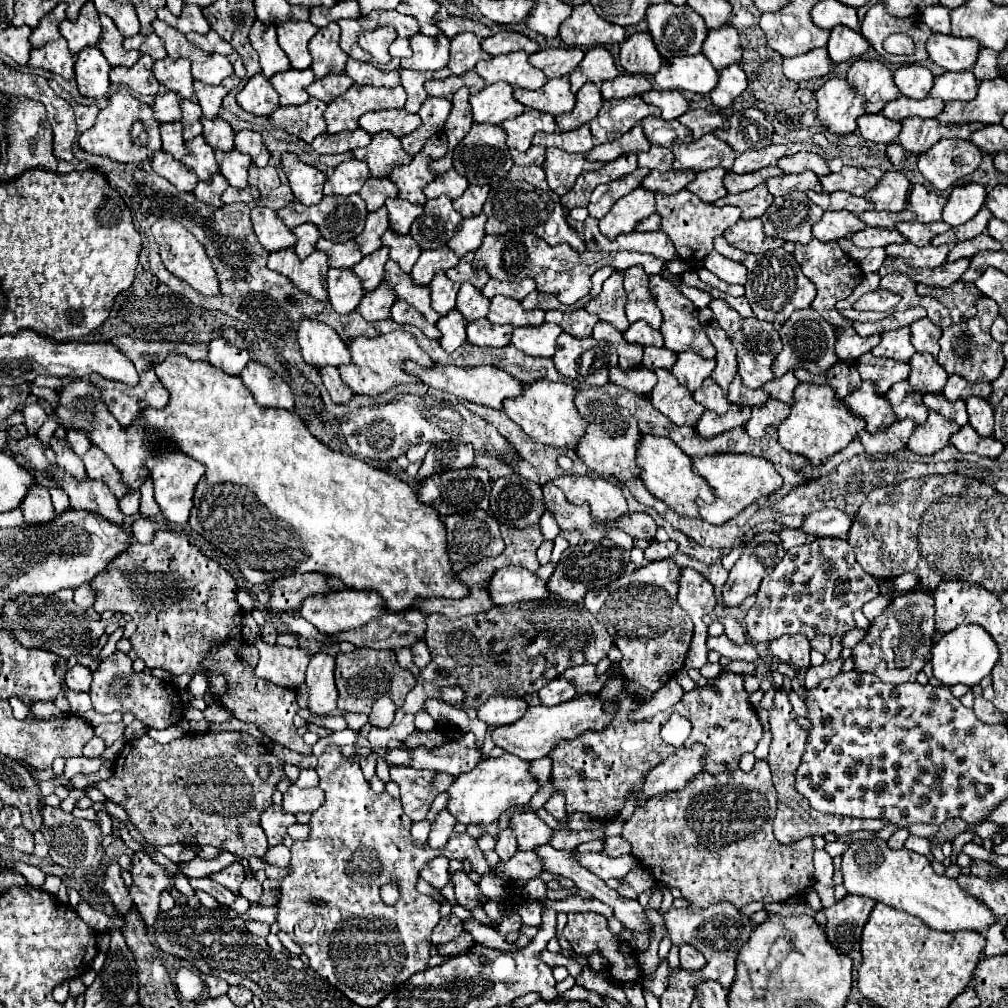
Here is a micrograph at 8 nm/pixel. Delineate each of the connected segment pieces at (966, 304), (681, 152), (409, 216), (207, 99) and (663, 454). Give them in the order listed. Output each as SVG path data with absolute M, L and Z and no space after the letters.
M956 281L950 287L928 287L928 285L920 283L918 295L936 297L940 303L944 303L950 309L954 323L974 317L976 315L974 303L982 297L982 293L978 291L978 287L974 283L964 283L964 281Z
M712 133L700 139L694 139L690 143L676 143L672 151L676 157L674 169L680 169L680 171L690 169L694 173L706 171L712 167L724 167L730 171L736 159L734 149Z
M390 197L390 201L386 201L386 207L390 213L390 227L396 233L408 233L412 221L418 215L422 215L422 209L424 209L424 205L416 205L416 203L404 201L400 197L394 197L394 199Z
M236 75L228 77L228 79L226 79L222 85L218 85L218 87L206 85L206 83L202 83L202 81L194 81L194 93L196 93L196 99L198 99L200 107L202 107L204 117L208 117L208 119L210 119L210 117L216 117L216 115L218 115L218 109L220 109L220 105L222 105L224 95L226 95L230 89L234 89L238 83L240 83L240 79L238 79Z
M642 433L638 443L638 457L636 463L640 467L640 479L644 487L660 501L664 501L668 507L672 507L676 513L686 517L698 517L696 511L696 499L702 501L714 501L714 493L710 493L710 485L702 481L696 473L690 471L690 457L670 439L654 437L648 433Z

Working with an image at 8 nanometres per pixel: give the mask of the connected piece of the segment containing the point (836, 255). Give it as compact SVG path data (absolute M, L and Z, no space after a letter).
M812 239L808 245L796 245L796 251L794 251L794 257L798 261L798 265L802 267L802 273L816 285L818 293L816 293L816 299L812 301L812 309L816 309L826 321L830 321L832 325L836 327L852 327L852 321L844 319L838 311L836 311L836 303L844 297L848 297L856 287L858 283L862 281L862 269L860 265L850 259L838 243L822 243L818 239Z

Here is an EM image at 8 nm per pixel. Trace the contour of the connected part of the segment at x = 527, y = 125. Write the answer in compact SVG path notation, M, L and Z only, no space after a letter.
M526 111L514 119L506 119L502 123L508 141L506 145L510 149L518 149L518 151L526 151L530 147L530 139L534 137L534 133L544 131L544 133L552 133L556 131L556 121L550 113L542 113L542 111Z

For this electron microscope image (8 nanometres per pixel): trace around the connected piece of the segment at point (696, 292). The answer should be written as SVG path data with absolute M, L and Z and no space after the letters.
M678 283L678 289L680 289L682 295L688 297L688 299L698 307L698 309L708 307L710 301L712 301L712 295L710 295L710 293L700 291L700 289L694 289L694 287L688 287L688 285L684 285L684 283Z

